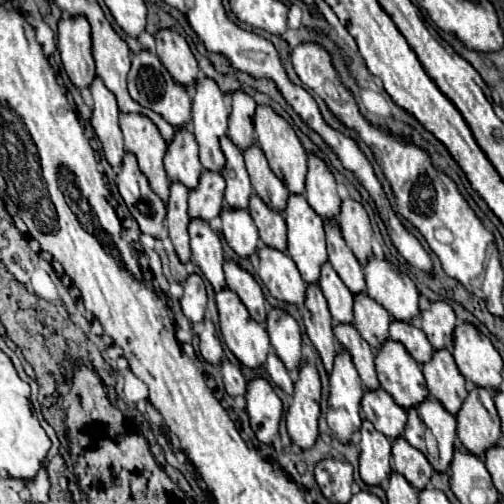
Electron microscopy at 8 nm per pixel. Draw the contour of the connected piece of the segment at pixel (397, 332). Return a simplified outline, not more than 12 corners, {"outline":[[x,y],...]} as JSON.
{"outline":[[403,321],[389,327],[417,363],[433,357],[433,347],[419,327]]}

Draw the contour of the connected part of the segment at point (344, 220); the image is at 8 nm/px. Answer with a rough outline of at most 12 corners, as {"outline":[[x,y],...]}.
{"outline":[[345,199],[339,221],[347,247],[365,265],[373,231],[365,209]]}

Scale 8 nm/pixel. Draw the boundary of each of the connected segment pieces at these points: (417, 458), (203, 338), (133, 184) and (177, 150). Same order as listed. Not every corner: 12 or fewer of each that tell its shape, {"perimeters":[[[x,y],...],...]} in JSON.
{"perimeters":[[[403,437],[393,441],[393,469],[417,491],[429,485],[431,463]],[[209,319],[199,335],[201,355],[209,365],[221,365],[225,355]],[[127,153],[119,193],[141,233],[163,235],[165,203]],[[181,129],[167,147],[165,171],[187,189],[203,167],[197,141]]]}

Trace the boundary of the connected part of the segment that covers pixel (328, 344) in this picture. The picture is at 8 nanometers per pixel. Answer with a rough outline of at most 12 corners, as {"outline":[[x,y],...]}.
{"outline":[[307,287],[301,317],[307,337],[331,373],[337,355],[327,301]]}

